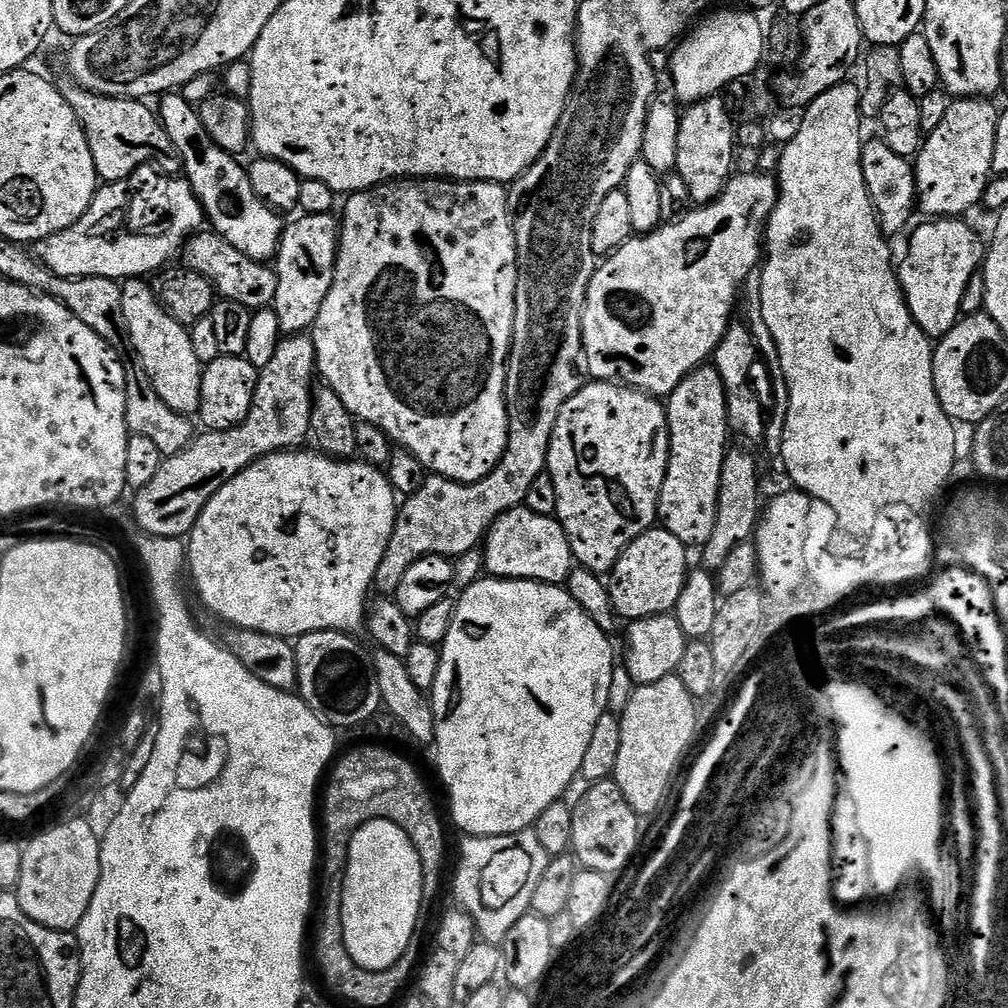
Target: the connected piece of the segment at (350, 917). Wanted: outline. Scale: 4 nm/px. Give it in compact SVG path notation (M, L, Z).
M389 820L366 822L354 834L348 847L348 862L344 865L343 884L344 888L339 889L340 921L350 958L354 958L358 966L371 972L381 972L394 966L394 962L398 962L398 958L402 958L402 954L406 954L406 950L413 947L412 935L415 934L416 923L420 920L420 903L426 899L424 864L420 861L414 842L410 842L408 835L394 822Z

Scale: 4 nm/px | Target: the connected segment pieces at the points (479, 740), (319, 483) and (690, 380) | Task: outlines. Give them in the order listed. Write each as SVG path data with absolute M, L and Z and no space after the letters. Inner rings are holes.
M481 578L475 580L469 588L463 589L456 600L454 622L450 622L450 634L446 634L444 643L439 645L440 665L438 678L430 693L430 703L436 723L436 764L440 767L440 780L448 791L448 800L452 803L452 820L468 836L514 835L526 831L535 825L537 818L552 803L564 796L563 792L572 784L572 779L580 776L582 757L590 746L594 726L598 718L608 711L610 682L614 670L618 667L618 656L612 653L609 633L594 626L594 618L574 602L567 587L555 584L539 584L537 580L501 580L499 578Z
M289 450L287 452L275 452L269 456L263 456L260 460L256 460L247 468L242 470L234 478L230 478L230 482L226 482L226 486L222 486L210 498L210 502L206 502L206 506L202 510L202 514L196 519L196 524L192 527L192 531L186 540L186 568L190 573L192 571L192 580L196 583L196 592L200 595L200 600L213 612L216 616L221 616L224 620L229 620L229 625L237 628L248 628L252 632L265 632L268 636L283 636L285 638L308 638L313 634L321 632L347 632L356 634L356 631L363 629L366 624L366 609L370 604L370 595L373 591L376 575L378 574L378 562L382 562L382 554L386 554L386 546L390 542L390 534L394 534L394 522L396 521L396 513L398 511L398 493L392 489L392 483L388 481L387 475L377 465L369 464L360 458L350 460L334 460L330 456L317 454L315 451L304 452L305 450Z
M700 365L667 397L668 473L660 491L658 520L686 546L703 546L714 534L722 462L728 449L728 405L724 383L715 365Z

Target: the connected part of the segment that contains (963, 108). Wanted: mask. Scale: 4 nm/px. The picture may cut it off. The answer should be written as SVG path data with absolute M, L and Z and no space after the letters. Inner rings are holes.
M956 98L949 103L946 110L946 118L942 118L938 130L927 133L924 137L924 143L921 144L919 152L914 157L914 167L916 170L916 199L918 201L919 211L925 212L928 218L960 218L971 210L975 204L979 205L984 198L984 191L988 188L989 180L993 179L992 163L994 162L994 138L998 134L998 122L1000 121L1001 109L992 105L993 101L988 98Z

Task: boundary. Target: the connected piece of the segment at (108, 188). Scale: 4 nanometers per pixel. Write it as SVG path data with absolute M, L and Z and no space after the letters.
M108 182L97 191L90 202L86 214L78 218L66 230L50 234L35 241L34 255L56 276L97 276L117 282L127 282L137 278L148 278L159 273L169 262L181 255L186 241L205 227L204 207L193 194L183 199L178 206L176 225L161 241L120 240L120 188L115 182Z

